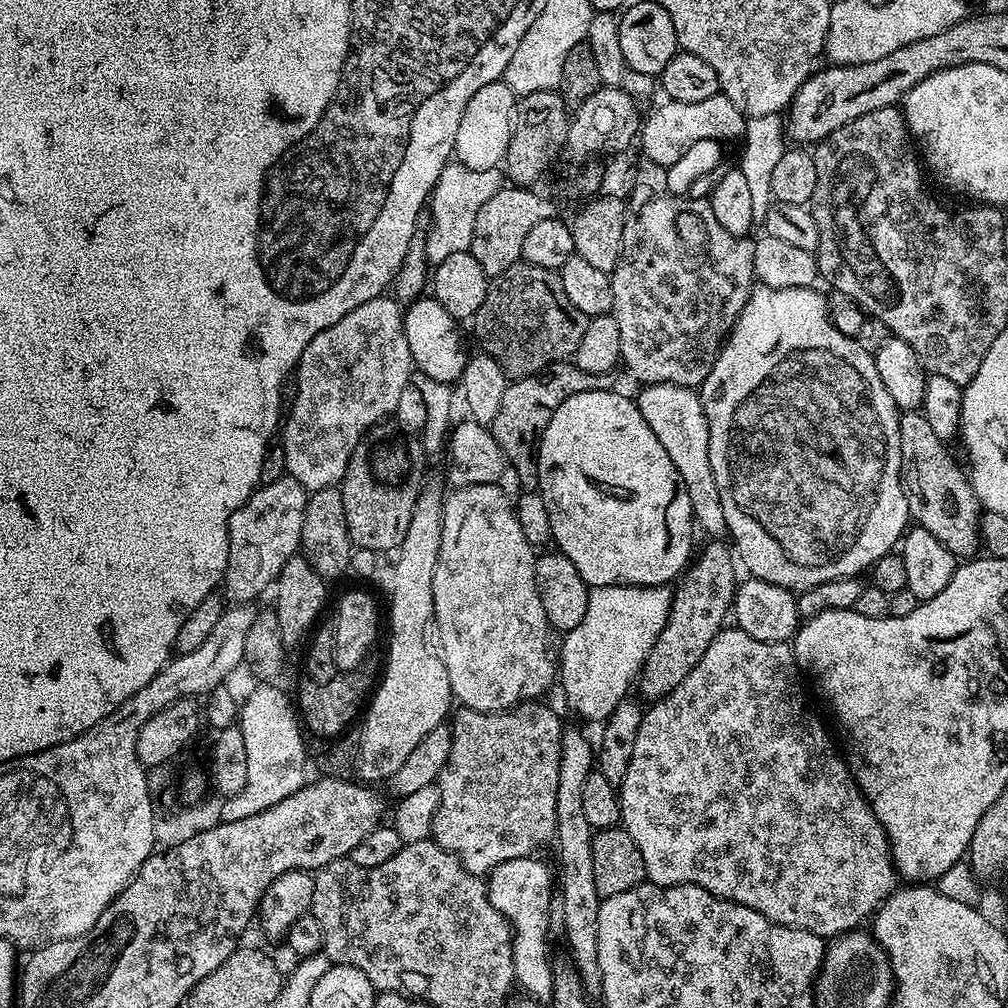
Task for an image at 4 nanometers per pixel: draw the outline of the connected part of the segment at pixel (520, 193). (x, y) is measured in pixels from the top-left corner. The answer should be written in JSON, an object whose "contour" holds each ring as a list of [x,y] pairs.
{"contour":[[[503,186],[480,210],[474,221],[471,254],[478,258],[478,266],[489,278],[510,270],[510,266],[521,263],[522,242],[538,222],[553,219],[556,208],[544,196],[524,186]]]}

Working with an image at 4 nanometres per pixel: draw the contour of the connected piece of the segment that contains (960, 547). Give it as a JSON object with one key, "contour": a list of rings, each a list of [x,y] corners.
{"contour":[[[904,410],[900,412],[900,480],[904,484],[909,517],[911,517],[919,527],[930,530],[930,534],[934,534],[934,538],[938,538],[938,542],[942,542],[942,546],[946,546],[946,550],[950,550],[953,556],[957,558],[972,558],[977,555],[976,547],[979,549],[982,544],[980,539],[980,518],[982,515],[980,499],[974,494],[969,473],[965,471],[965,469],[963,472],[963,470],[956,465],[956,460],[948,453],[948,448],[949,445],[942,438],[938,438],[938,434],[934,434],[934,430],[930,427],[930,422],[926,422],[923,411]]]}

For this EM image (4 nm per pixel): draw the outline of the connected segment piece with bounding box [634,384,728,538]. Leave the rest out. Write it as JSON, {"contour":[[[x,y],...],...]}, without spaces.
{"contour":[[[646,384],[639,390],[641,392],[634,396],[638,410],[650,430],[654,430],[658,442],[662,442],[666,454],[670,454],[670,462],[674,462],[686,486],[686,494],[690,494],[695,527],[699,531],[701,528],[705,537],[723,537],[728,527],[718,498],[718,482],[714,482],[714,470],[710,470],[710,434],[699,391],[673,384]]]}

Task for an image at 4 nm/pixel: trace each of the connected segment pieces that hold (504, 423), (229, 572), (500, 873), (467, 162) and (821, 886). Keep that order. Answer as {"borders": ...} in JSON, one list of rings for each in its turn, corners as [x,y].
{"borders":[[[[561,362],[553,364],[550,370],[509,383],[506,394],[502,394],[502,407],[498,409],[498,414],[490,425],[490,431],[498,446],[502,446],[502,454],[506,454],[514,470],[518,470],[521,489],[535,489],[540,483],[536,473],[535,458],[540,443],[540,433],[546,430],[546,426],[550,426],[554,410],[558,410],[558,406],[562,406],[562,402],[574,394],[607,392],[615,389],[617,384],[614,377],[612,372],[586,374],[586,370],[582,370],[574,362]]],[[[282,475],[277,481],[270,482],[269,484],[260,484],[256,491],[249,496],[248,501],[241,506],[238,510],[234,510],[234,514],[230,518],[228,523],[228,565],[224,571],[224,579],[222,581],[222,592],[229,601],[238,604],[247,604],[255,601],[255,596],[260,596],[264,591],[273,587],[274,581],[276,580],[279,572],[283,566],[286,565],[288,559],[292,556],[297,555],[300,552],[300,539],[302,538],[302,514],[306,514],[306,502],[308,501],[309,493],[303,486],[290,475]]],[[[532,856],[502,862],[486,877],[488,897],[512,928],[516,984],[541,1006],[552,998],[554,964],[548,961],[548,911],[554,908],[554,872]]],[[[503,80],[487,83],[474,92],[473,98],[470,98],[463,111],[455,138],[454,156],[457,163],[472,171],[498,168],[503,163],[505,152],[509,148],[511,119],[517,99],[516,94]]],[[[721,628],[714,642],[706,646],[702,662],[698,662],[698,666],[694,666],[694,670],[690,670],[690,674],[686,674],[674,690],[670,690],[670,694],[655,701],[645,711],[642,726],[638,726],[638,739],[634,742],[634,755],[630,758],[626,778],[618,785],[620,819],[630,838],[634,838],[634,846],[638,846],[642,854],[647,883],[661,884],[663,888],[675,884],[697,884],[724,900],[758,910],[758,914],[770,918],[775,924],[835,938],[859,929],[863,925],[860,923],[864,919],[865,923],[892,895],[898,877],[892,865],[892,847],[888,844],[888,836],[856,785],[855,778],[850,775],[847,759],[836,753],[823,722],[808,709],[800,676],[802,672],[796,663],[796,656],[787,643],[758,642],[758,638],[750,638],[750,634],[741,628]]]]}

